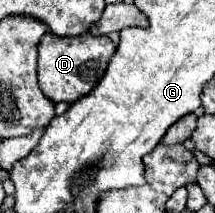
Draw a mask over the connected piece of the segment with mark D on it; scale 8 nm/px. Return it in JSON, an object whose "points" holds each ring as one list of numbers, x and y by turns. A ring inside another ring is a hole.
{"points":[[53,33,43,35,39,43,39,87,47,99,53,103,73,103,85,93,89,93,103,77,107,63,115,51,115,45,109,37,95,37,91,33,83,33,77,37,57,37]]}

